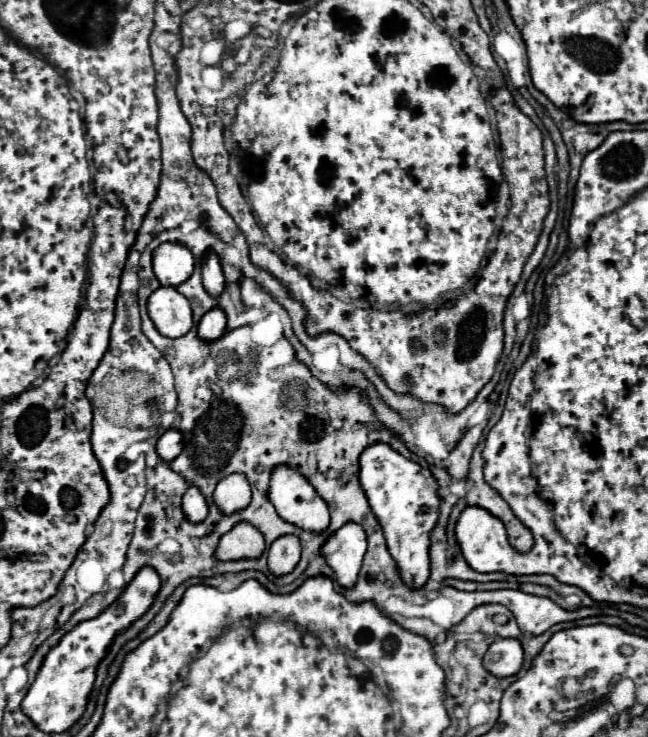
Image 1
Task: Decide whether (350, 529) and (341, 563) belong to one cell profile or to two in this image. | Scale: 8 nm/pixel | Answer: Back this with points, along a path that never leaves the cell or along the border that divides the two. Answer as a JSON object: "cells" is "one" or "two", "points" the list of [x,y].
{"cells":"one","points":[[347,548]]}

